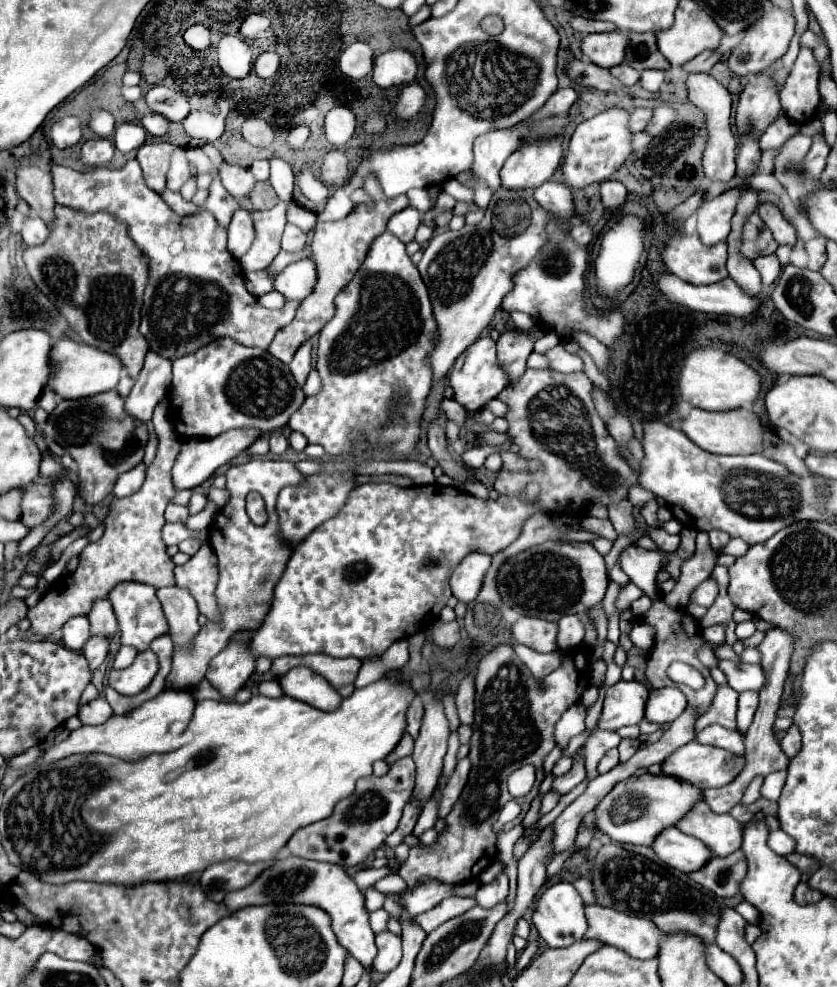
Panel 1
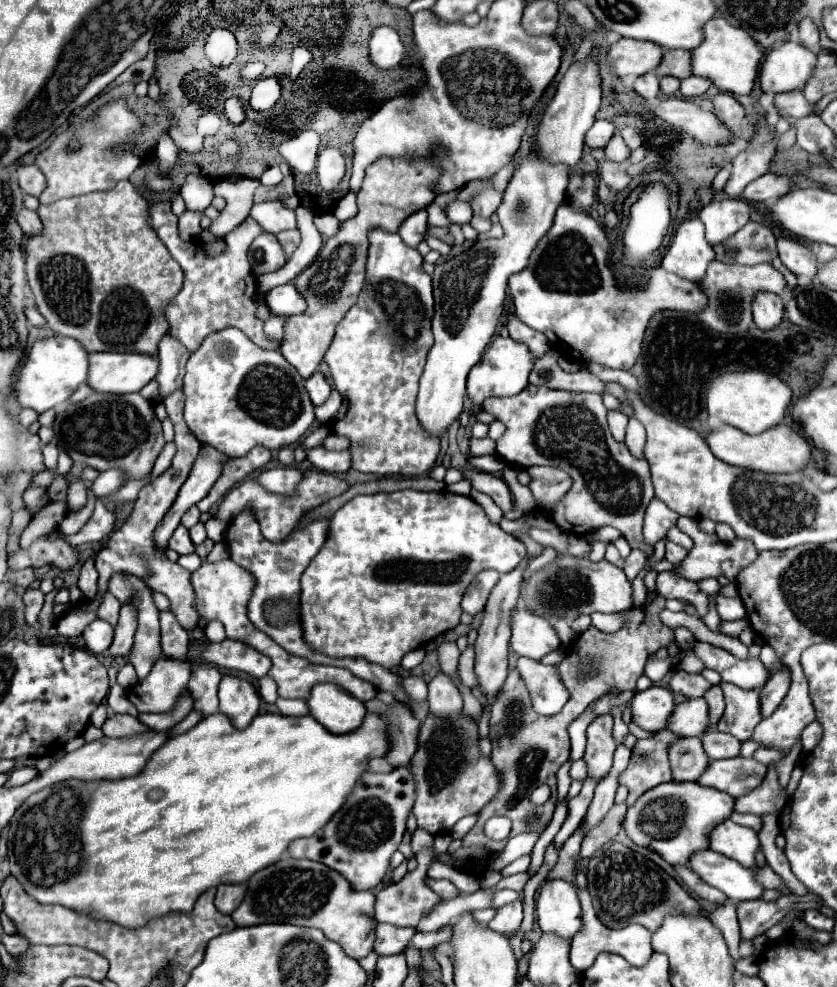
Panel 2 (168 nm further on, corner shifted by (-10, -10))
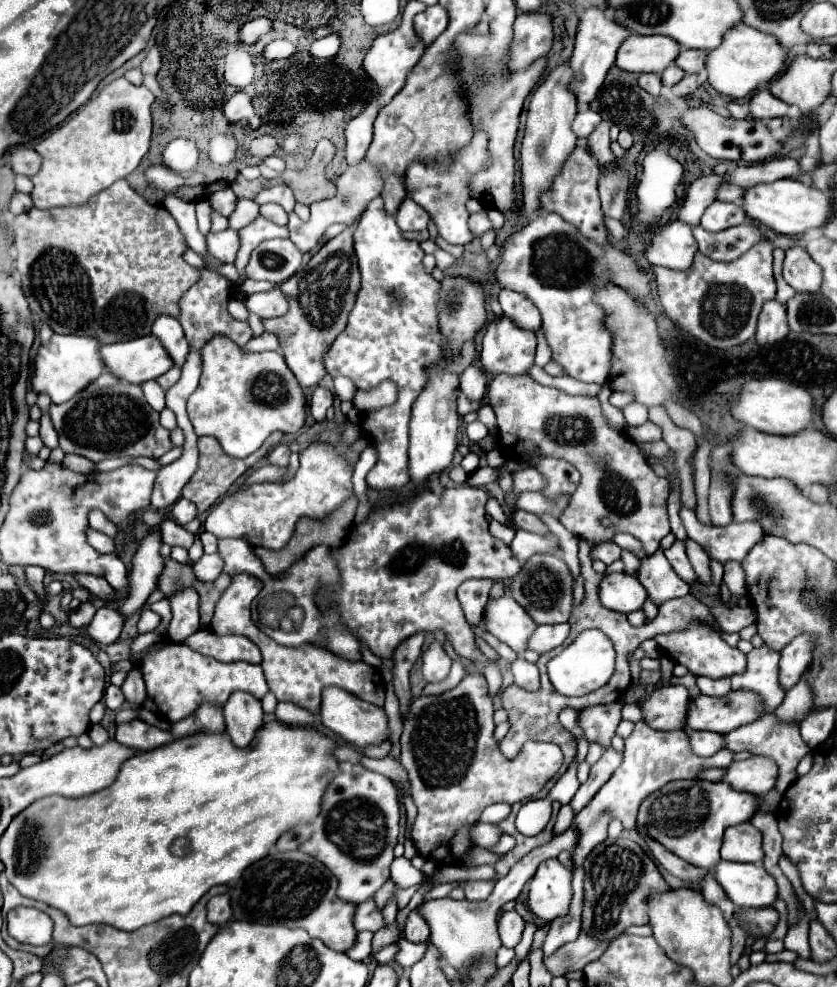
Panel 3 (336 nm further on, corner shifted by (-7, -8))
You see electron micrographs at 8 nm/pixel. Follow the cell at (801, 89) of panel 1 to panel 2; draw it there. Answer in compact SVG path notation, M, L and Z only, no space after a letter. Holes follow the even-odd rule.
M788 92L788 94L776 94L774 96L774 110L782 118L804 118L814 114L816 106L808 104L802 92Z

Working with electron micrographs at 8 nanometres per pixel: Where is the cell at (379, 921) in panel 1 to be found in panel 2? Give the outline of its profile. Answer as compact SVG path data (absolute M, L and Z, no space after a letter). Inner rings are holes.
M376 924L376 940L374 940L374 952L380 956L400 954L404 946L414 936L414 928L396 928L392 924Z

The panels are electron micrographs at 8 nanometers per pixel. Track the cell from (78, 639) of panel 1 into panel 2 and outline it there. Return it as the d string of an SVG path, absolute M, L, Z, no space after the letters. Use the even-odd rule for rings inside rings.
M94 620L86 626L84 630L84 640L86 640L86 648L94 654L104 652L106 648L110 648L112 640L114 640L114 628L106 622L106 620Z

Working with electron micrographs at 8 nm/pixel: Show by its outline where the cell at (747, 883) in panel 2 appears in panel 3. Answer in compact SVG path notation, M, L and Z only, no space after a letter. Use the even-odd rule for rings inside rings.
M719 860L711 874L739 908L765 908L777 898L777 884L761 864Z

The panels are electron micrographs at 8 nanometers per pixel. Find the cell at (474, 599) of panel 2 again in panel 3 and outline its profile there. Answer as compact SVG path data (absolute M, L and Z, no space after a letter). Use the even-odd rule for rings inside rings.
M485 578L485 580L467 580L459 586L457 598L461 602L461 608L463 608L469 624L479 624L479 620L483 616L483 608L489 600L489 592L495 582L499 582L499 580Z

